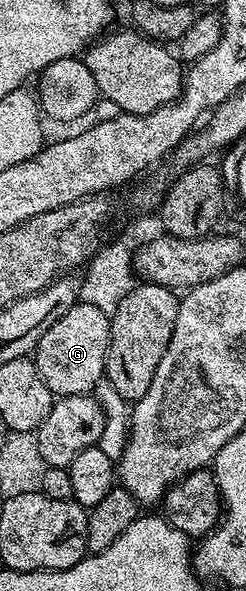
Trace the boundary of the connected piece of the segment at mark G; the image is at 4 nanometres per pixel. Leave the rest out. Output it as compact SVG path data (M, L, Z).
M84 301L75 303L61 321L53 321L33 352L41 381L49 385L52 396L92 394L105 379L110 340L111 315Z

